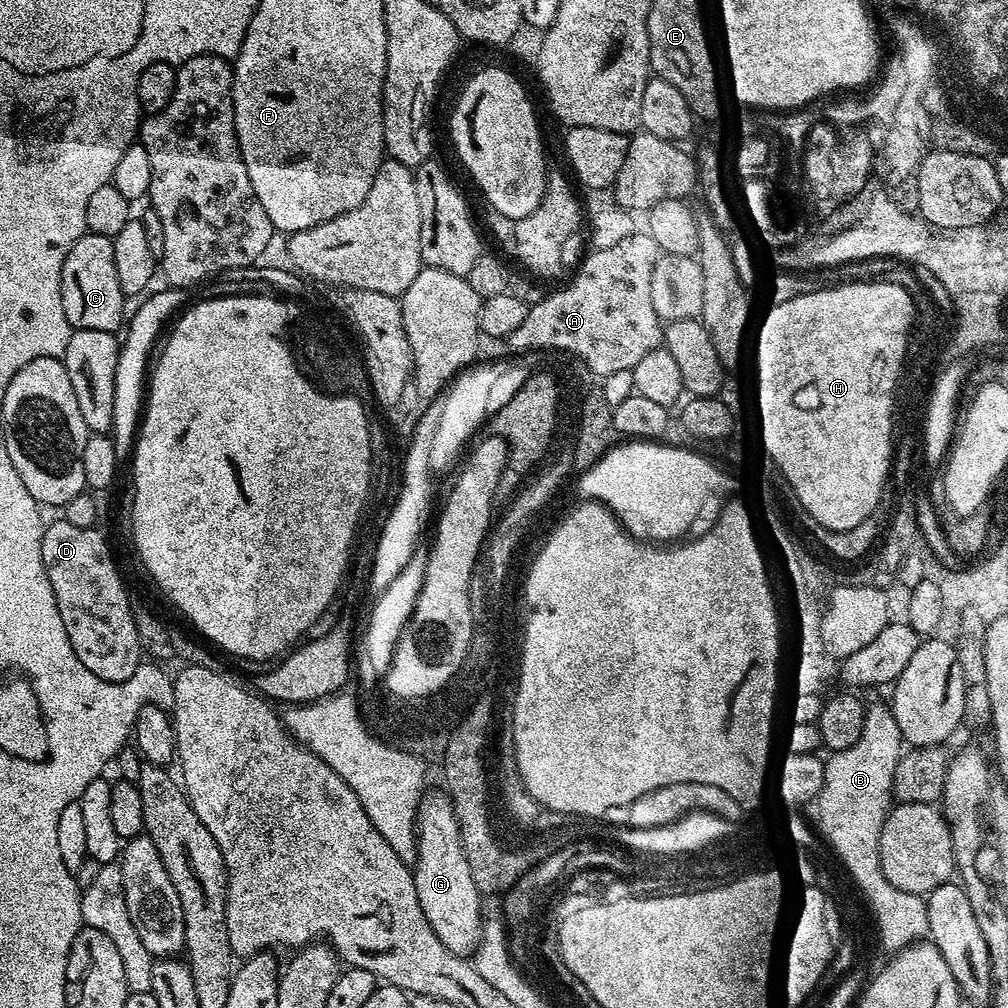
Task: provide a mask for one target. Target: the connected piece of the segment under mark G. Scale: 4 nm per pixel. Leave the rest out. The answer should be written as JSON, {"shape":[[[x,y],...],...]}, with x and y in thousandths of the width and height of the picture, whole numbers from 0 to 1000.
{"shape":[[[427,794],[417,804],[417,828],[413,830],[409,857],[409,875],[417,902],[433,931],[451,948],[464,950],[477,934],[476,888],[477,882],[464,873],[464,861],[460,861],[460,849],[456,849],[456,837],[452,837],[452,821],[448,821],[448,806],[438,794]]]}

